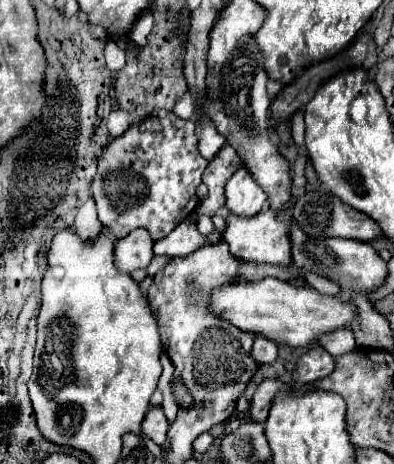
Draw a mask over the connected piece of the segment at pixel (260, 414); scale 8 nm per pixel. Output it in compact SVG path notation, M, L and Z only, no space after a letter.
M264 380L254 396L252 396L252 404L250 404L250 418L254 422L264 422L268 418L268 410L270 410L270 402L272 402L272 396L278 392L278 390L284 390L286 386L280 382L280 380Z

